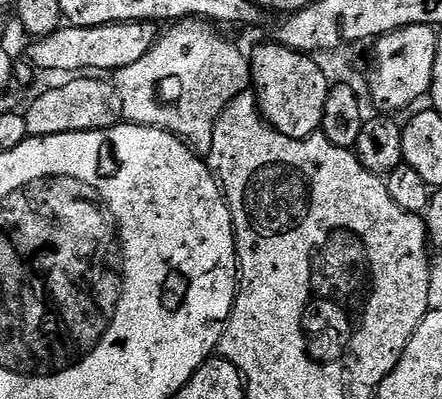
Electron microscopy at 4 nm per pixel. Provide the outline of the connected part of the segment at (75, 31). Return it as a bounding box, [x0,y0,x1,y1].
[28,23,158,73]

